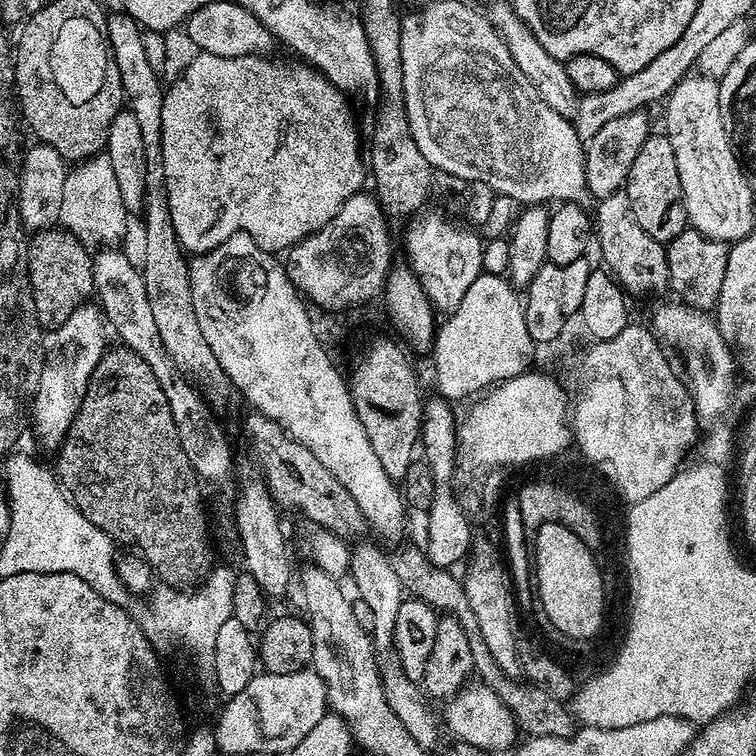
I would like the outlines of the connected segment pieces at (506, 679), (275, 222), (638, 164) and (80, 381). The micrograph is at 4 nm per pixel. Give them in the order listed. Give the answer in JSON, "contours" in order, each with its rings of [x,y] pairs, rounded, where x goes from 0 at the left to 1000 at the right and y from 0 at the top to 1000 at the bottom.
{"contours":[[[[554,721],[553,724],[540,722],[528,734],[524,733],[521,745],[536,784],[540,784],[546,792],[563,795],[578,808],[594,810],[607,823],[611,833],[616,837],[616,844],[620,845],[624,882],[631,898],[646,911],[653,913],[659,923],[664,925],[665,931],[676,939],[684,959],[692,967],[694,963],[698,968],[697,972],[702,975],[751,975],[759,970],[762,966],[761,948],[745,927],[733,923],[709,905],[669,893],[668,888],[659,881],[659,876],[653,873],[647,856],[644,856],[643,847],[638,843],[638,832],[634,829],[627,807],[622,803],[622,794],[616,790],[612,769],[606,762],[602,763],[599,755],[571,746]]],[[[266,67],[259,71],[259,75],[250,82],[243,90],[243,97],[234,103],[225,115],[217,123],[217,134],[214,135],[214,177],[217,179],[217,206],[218,206],[218,243],[217,250],[222,253],[222,276],[225,278],[225,288],[228,290],[228,298],[233,306],[233,313],[238,321],[239,329],[249,336],[269,336],[283,331],[294,320],[299,320],[299,315],[304,315],[310,310],[316,307],[325,307],[329,312],[339,316],[339,323],[347,325],[347,331],[361,336],[374,335],[377,331],[389,327],[397,317],[402,317],[406,312],[418,307],[422,302],[431,299],[439,288],[442,288],[450,278],[450,274],[458,267],[466,258],[475,255],[484,243],[484,206],[476,202],[476,175],[471,171],[471,153],[466,149],[466,143],[460,139],[462,128],[456,126],[451,118],[446,116],[427,95],[419,93],[411,83],[394,82],[397,85],[374,85],[370,79],[358,79],[358,73],[343,71],[329,73],[320,75],[290,75],[288,71],[280,71]]],[[[860,177],[833,220],[828,253],[833,262],[833,278],[844,288],[844,299],[860,310],[860,315],[882,320],[902,310],[911,300],[907,272],[901,265],[902,241],[897,235],[897,214],[892,209],[892,193],[886,193],[882,179]]],[[[112,399],[101,407],[93,421],[62,440],[58,451],[56,500],[40,530],[40,566],[41,570],[42,566],[48,570],[58,593],[74,595],[85,586],[87,574],[102,560],[124,489],[138,472],[138,448],[142,447],[144,435],[140,433],[136,411],[123,402]]]]}

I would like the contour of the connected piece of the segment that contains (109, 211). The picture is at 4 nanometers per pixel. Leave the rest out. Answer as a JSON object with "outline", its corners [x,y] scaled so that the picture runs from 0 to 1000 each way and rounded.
{"outline":[[[142,202],[118,208],[91,226],[82,251],[78,284],[78,298],[83,303],[99,310],[104,319],[112,323],[127,320],[130,325],[148,325],[157,321],[156,317],[165,310],[169,290],[172,290],[172,282],[161,267],[156,235]]]}

